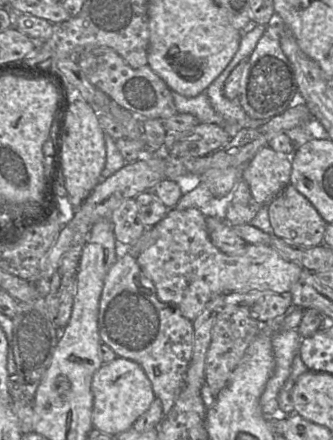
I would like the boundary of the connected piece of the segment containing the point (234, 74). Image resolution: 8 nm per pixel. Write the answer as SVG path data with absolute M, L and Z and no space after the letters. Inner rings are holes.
M274 22L265 27L252 53L234 69L227 68L223 71L207 89L212 106L223 115L224 119L233 120L233 123L268 120L289 108L297 92L294 66L282 49L279 23ZM224 84L226 98L222 94Z

